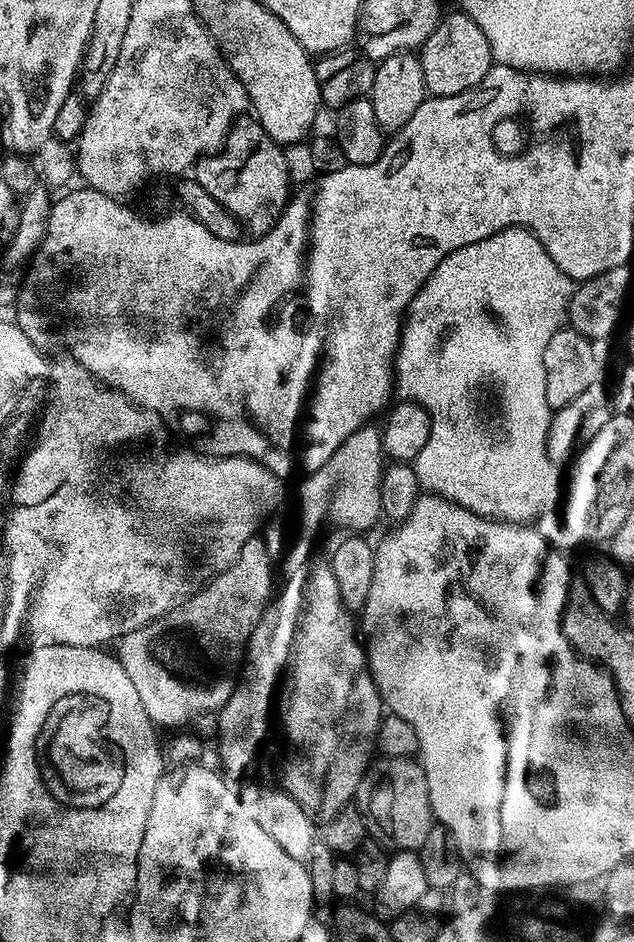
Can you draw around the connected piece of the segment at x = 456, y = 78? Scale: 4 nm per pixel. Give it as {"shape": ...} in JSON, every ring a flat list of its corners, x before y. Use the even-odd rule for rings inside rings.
{"shape":[[459,10,449,11,442,22,434,26,430,38,426,38,418,50,418,63,425,93,432,98,464,92,474,86,490,66,486,42,482,34,478,34,478,26]]}

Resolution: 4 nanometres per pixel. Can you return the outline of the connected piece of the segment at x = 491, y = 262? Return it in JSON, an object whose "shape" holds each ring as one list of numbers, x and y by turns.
{"shape":[[503,228,497,232,491,232,486,234,482,238,474,238,470,242,466,242,462,246,458,246,454,250,450,250,450,254,446,254,446,258,442,258,442,262,434,270,434,274,430,278,429,282,421,290,420,296,417,296,414,303,410,308,410,315,406,320,406,339,402,347,402,351,398,357,398,372,399,375,404,378,405,382,413,388,413,393,422,394,418,392,424,392,422,394,423,399,426,401,428,408,432,411,432,432,428,435,428,440,424,443,424,447,420,449,418,453,418,472,421,477,426,481,429,480,432,484,437,484,437,489,443,490,445,493,451,494,456,498,463,498,468,502,476,502,472,500,497,500,500,504,524,504,536,491,540,488,540,468,542,469,541,461,538,459,538,449,536,446,536,431,538,425,542,420,542,408,537,403,537,384,539,382,538,374,538,358,542,354,542,346,555,332,561,331,562,328,562,317,564,315,564,303,568,301,568,293,572,291,574,287,573,277,569,276,566,270,562,270,562,266,558,266,558,262,554,262,554,258,546,246,542,242,542,238,538,238,538,234,534,234,529,228]]}

